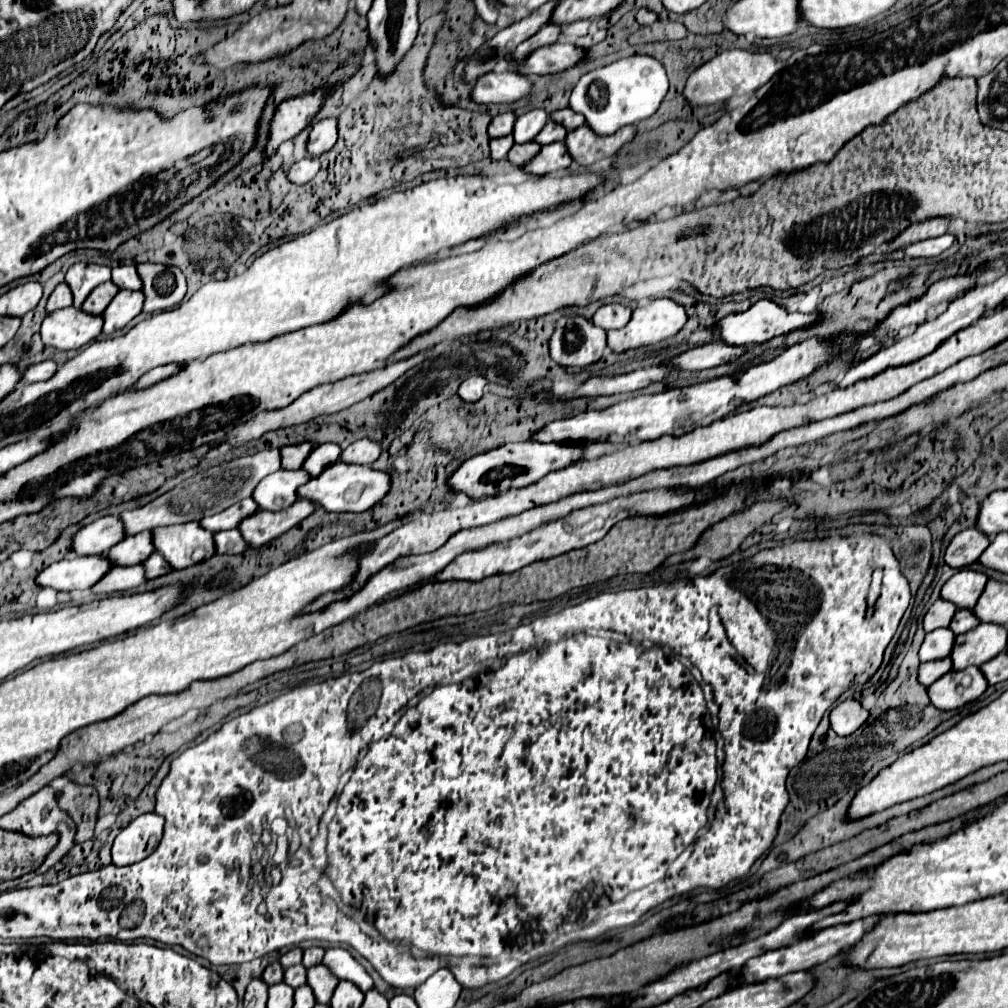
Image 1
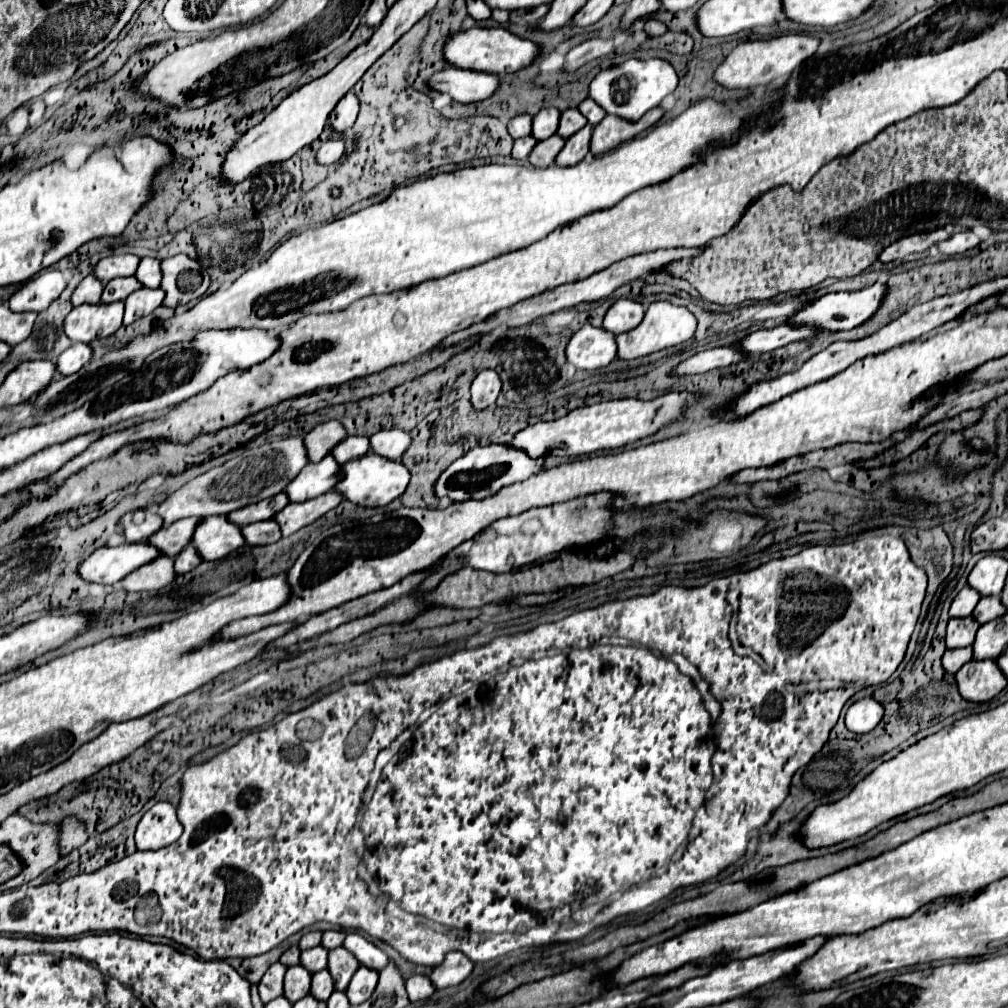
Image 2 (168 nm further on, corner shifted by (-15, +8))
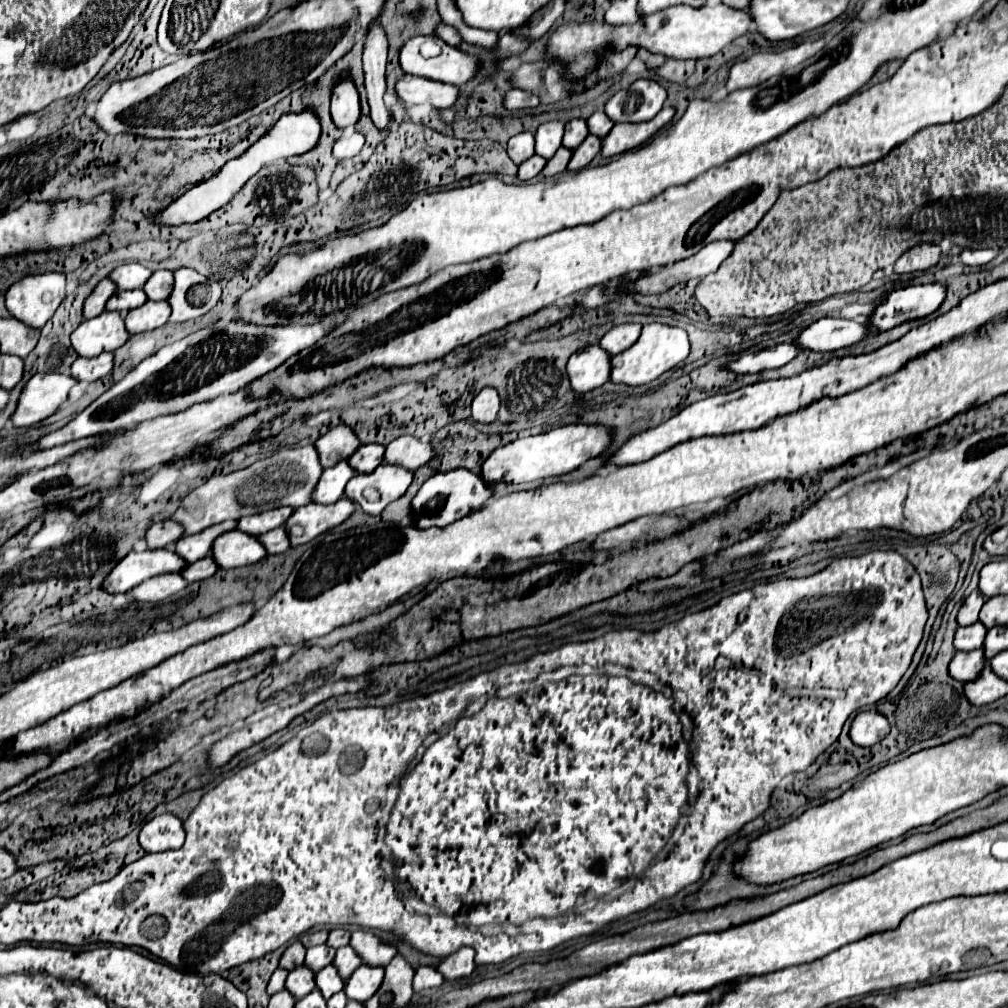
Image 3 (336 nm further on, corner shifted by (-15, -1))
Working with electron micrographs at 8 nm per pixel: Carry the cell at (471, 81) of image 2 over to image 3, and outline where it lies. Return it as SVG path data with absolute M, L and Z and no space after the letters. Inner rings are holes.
M405 75L395 83L395 93L407 105L429 103L437 109L445 109L445 107L451 107L457 103L459 89L455 85L435 83L431 79Z

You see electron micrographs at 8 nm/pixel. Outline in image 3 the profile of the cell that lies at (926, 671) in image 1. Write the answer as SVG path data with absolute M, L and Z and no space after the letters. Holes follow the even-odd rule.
M975 649L975 651L967 651L967 653L957 653L949 665L949 673L953 679L961 681L961 683L969 683L975 681L979 677L979 673L985 669L987 659L983 655L983 649Z

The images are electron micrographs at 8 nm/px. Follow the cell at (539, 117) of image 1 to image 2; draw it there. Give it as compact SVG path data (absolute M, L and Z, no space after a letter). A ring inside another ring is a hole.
M543 108L533 116L533 136L537 140L545 140L557 132L557 124L559 124L559 110Z

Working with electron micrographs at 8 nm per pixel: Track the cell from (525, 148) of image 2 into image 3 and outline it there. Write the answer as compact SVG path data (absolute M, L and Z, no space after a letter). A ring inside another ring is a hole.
M533 155L531 159L527 159L527 163L521 163L521 167L519 167L519 179L521 181L531 181L533 177L537 177L541 171L543 171L543 167L545 167L545 159L543 157L539 157L539 155Z

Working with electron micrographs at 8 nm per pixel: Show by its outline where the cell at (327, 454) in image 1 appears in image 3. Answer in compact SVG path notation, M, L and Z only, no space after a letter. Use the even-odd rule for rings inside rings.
M361 445L359 451L355 451L355 455L351 455L349 465L357 471L357 473L373 473L381 463L383 463L383 455L385 455L385 447L383 445Z

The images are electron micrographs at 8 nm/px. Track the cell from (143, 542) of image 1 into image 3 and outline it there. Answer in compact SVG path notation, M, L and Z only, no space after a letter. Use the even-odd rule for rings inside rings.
M223 521L215 527L207 527L207 531L201 531L199 535L179 539L179 543L175 543L175 551L179 551L179 555L183 555L187 563L195 563L211 553L213 543L219 535L233 531L233 529L237 529L237 521Z

